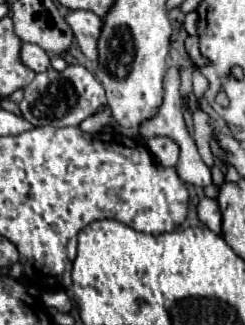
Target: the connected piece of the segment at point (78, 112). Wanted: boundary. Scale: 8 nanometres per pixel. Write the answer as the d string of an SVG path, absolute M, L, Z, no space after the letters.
M69 65L65 71L49 71L37 73L37 77L23 89L23 99L19 103L21 115L33 127L53 125L53 127L69 127L79 125L85 117L93 115L97 109L107 105L103 85L81 65Z

